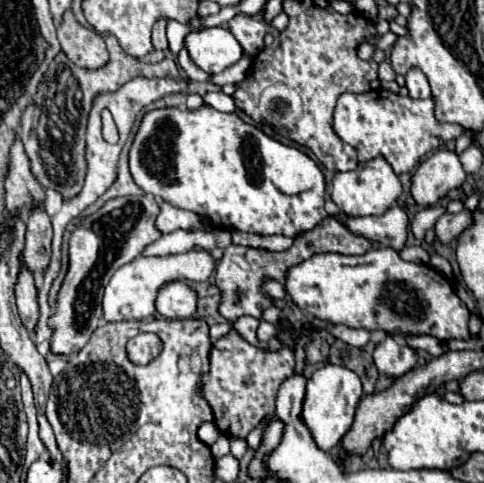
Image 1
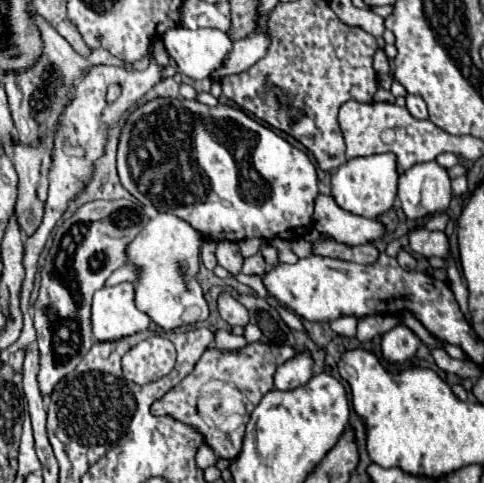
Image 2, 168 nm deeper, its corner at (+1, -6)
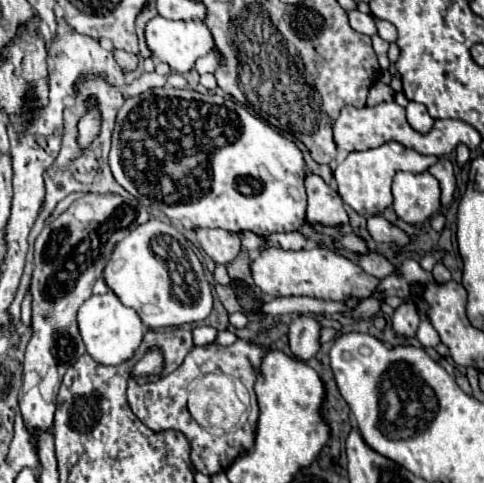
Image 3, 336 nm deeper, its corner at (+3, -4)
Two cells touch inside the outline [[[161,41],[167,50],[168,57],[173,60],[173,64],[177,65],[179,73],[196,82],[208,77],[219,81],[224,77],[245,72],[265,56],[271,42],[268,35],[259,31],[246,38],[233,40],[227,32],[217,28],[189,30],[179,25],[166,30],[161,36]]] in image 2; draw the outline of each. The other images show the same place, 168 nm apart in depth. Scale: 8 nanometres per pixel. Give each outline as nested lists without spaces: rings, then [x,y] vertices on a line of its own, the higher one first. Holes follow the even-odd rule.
[[[182,26],[170,28],[161,36],[161,41],[167,50],[168,57],[177,65],[179,73],[193,81],[202,81],[210,77],[212,71],[216,70],[224,57],[232,49],[233,39],[230,39],[227,32],[217,30],[217,28],[198,28],[189,30]]]
[[[259,31],[246,38],[235,39],[232,49],[224,57],[222,64],[212,71],[209,78],[219,81],[224,77],[245,72],[265,56],[270,42],[269,36]]]

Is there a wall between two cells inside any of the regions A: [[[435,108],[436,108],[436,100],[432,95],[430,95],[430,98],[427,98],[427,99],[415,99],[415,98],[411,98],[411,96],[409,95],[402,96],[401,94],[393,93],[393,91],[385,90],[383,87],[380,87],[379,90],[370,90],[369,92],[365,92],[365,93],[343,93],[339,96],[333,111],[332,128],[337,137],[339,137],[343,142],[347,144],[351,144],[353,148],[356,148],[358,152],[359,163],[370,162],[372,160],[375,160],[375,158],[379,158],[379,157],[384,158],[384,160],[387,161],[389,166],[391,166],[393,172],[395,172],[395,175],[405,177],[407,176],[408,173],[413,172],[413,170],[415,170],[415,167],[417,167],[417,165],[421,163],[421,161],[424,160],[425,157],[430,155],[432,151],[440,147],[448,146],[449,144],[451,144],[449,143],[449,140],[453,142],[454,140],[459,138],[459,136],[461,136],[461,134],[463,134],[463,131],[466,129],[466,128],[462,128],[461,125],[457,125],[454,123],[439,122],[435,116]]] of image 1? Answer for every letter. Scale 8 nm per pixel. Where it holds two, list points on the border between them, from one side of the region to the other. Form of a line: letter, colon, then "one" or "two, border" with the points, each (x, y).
A: one

